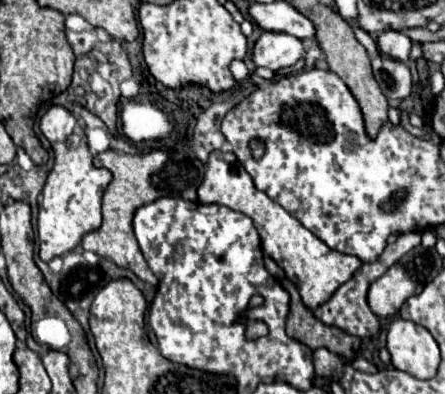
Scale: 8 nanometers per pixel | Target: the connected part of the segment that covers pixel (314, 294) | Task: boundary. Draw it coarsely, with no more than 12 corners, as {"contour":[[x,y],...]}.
{"contour":[[229,152],[209,154],[197,194],[253,220],[263,254],[311,310],[363,264],[327,248],[257,190]]}

